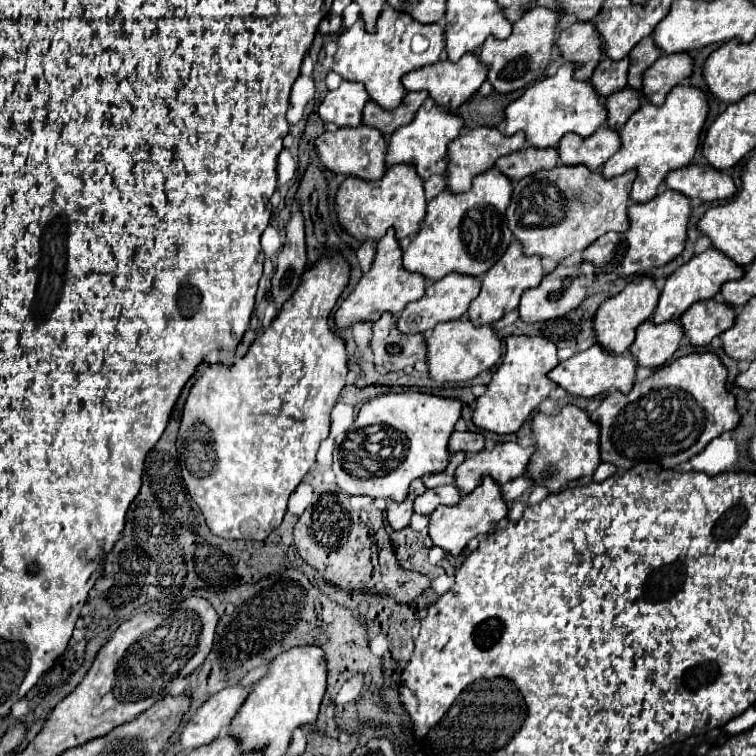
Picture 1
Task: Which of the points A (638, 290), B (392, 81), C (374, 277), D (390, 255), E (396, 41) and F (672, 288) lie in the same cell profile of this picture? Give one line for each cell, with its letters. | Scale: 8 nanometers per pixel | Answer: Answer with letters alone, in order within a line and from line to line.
A
B E
C D
F

